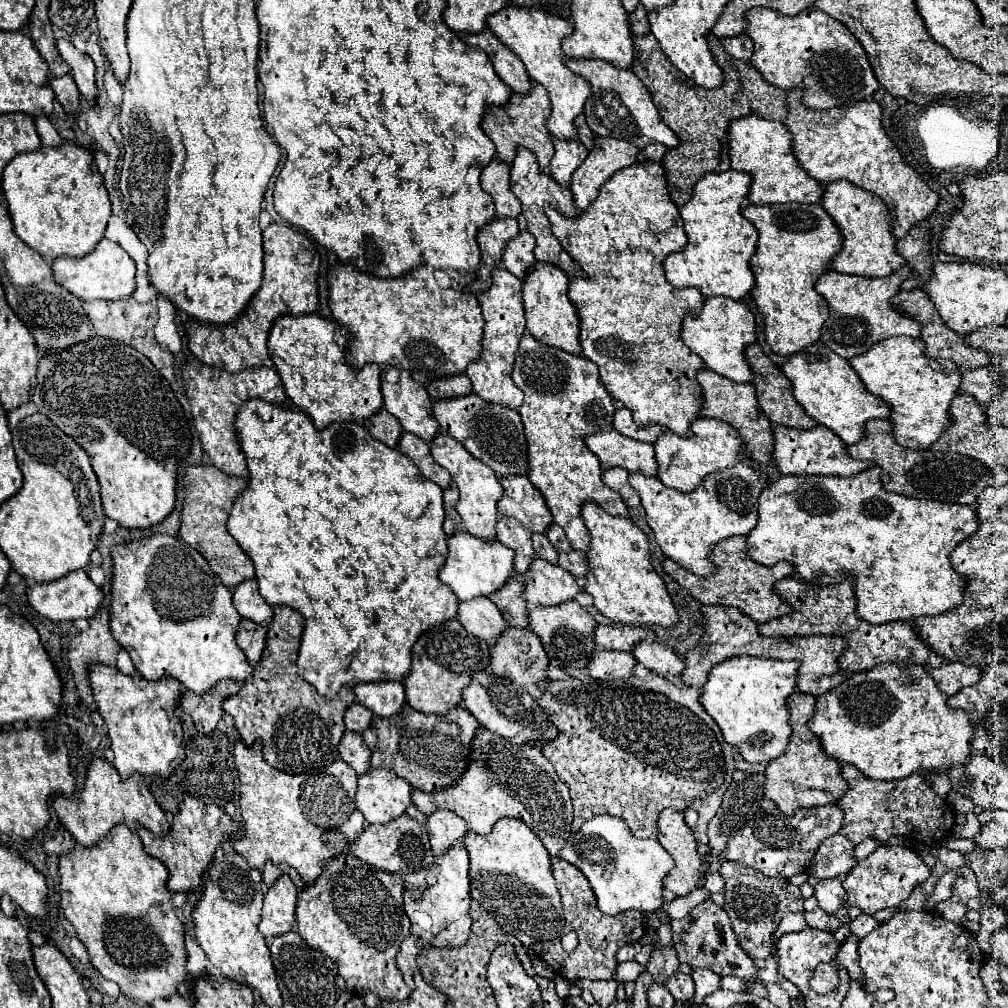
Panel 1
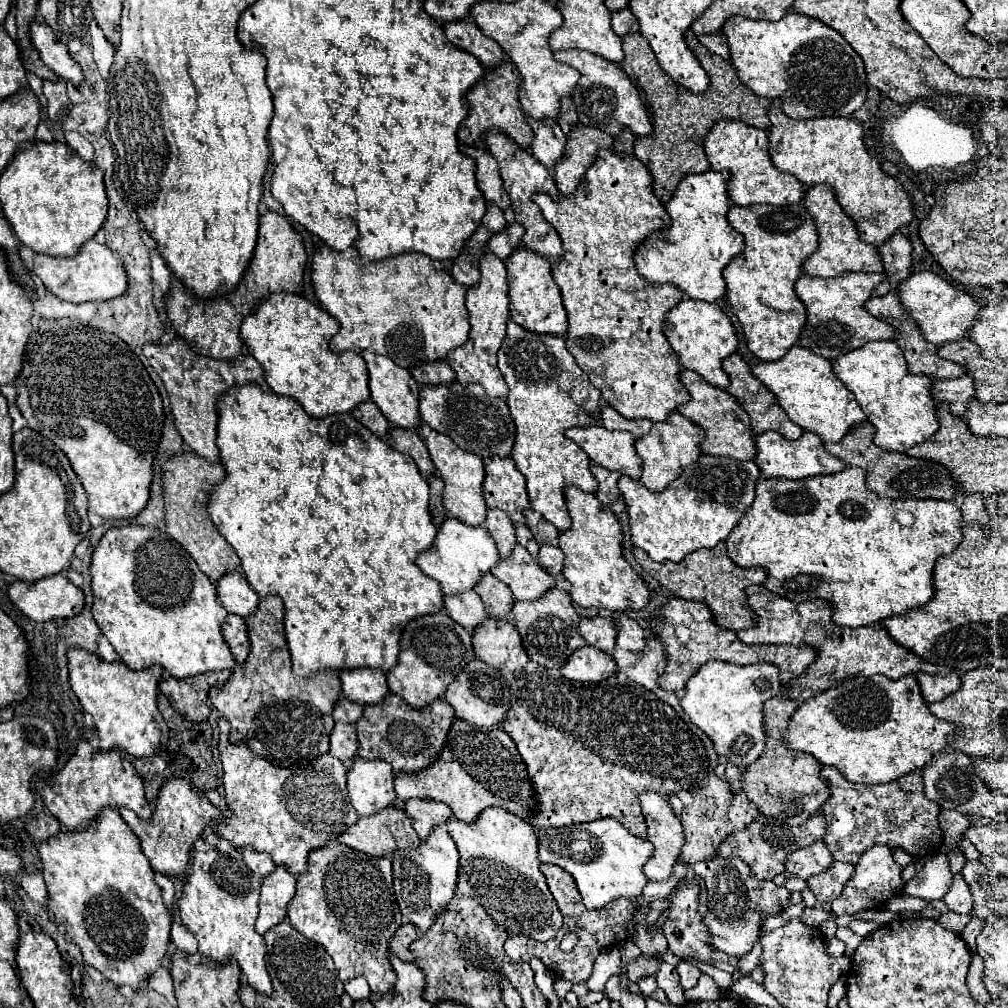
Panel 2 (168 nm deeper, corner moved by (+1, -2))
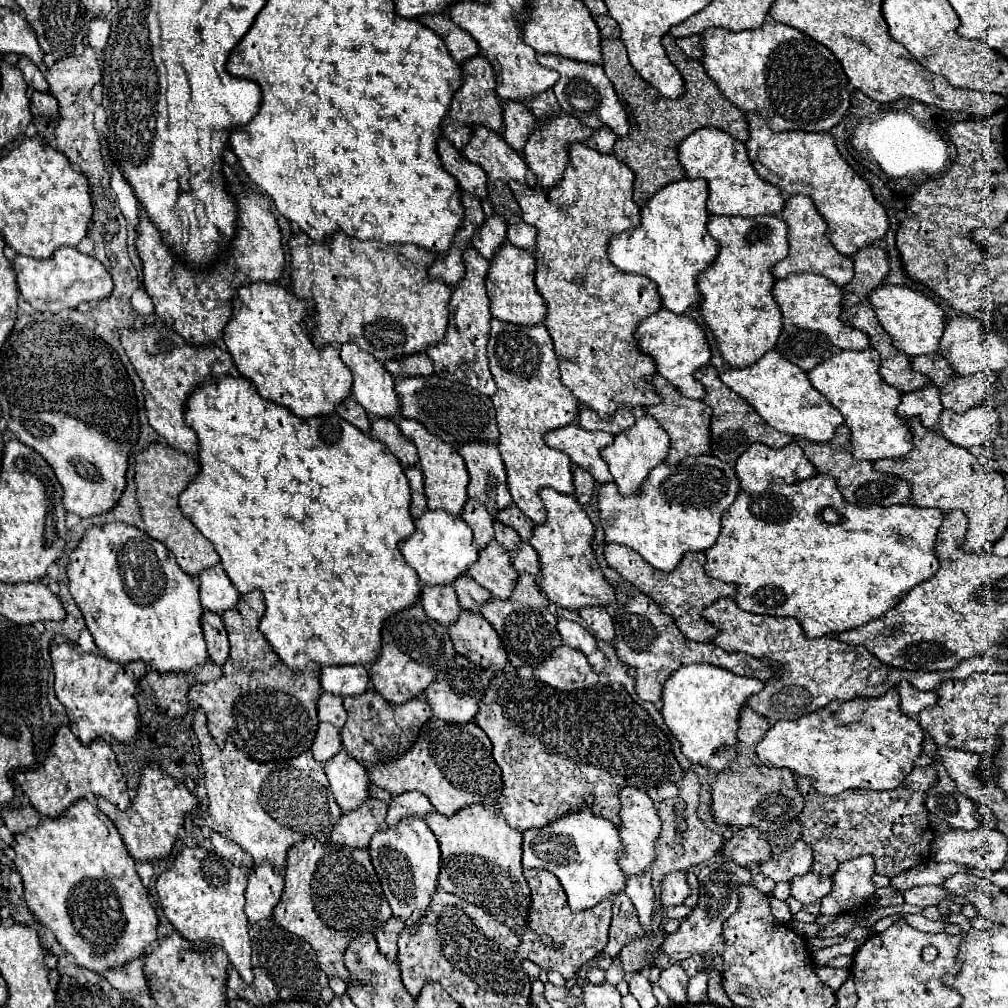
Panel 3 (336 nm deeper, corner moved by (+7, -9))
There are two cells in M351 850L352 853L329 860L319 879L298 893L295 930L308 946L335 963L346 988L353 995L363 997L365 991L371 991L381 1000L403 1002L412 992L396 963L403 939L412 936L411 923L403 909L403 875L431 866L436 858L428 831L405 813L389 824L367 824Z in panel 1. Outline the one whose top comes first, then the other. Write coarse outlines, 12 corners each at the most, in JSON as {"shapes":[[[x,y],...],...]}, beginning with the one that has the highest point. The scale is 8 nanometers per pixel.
{"shapes":[[[402,814],[366,825],[353,856],[406,875],[436,858],[428,831]],[[353,853],[298,893],[296,932],[353,995],[403,1002],[401,875]]]}

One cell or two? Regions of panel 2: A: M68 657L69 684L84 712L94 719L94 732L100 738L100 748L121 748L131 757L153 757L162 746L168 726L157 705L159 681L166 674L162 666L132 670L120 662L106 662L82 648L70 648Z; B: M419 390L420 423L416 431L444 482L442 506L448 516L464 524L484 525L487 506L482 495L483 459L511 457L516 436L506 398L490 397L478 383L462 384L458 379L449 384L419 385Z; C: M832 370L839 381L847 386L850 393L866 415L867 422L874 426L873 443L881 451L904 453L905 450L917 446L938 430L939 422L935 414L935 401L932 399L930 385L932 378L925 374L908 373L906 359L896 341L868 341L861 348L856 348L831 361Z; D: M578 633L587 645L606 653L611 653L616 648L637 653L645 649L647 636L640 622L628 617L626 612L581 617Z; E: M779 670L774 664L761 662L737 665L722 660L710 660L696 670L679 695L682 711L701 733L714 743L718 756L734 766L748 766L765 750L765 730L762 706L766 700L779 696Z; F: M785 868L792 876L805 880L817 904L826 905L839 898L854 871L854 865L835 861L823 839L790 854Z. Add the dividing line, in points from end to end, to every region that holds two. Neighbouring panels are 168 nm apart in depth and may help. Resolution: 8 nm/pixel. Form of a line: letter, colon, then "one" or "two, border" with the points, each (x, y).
A: one
B: two, border (420, 421), (423, 420), (437, 431), (445, 433), (460, 448), (475, 453), (482, 459)
C: one
D: two, border (610, 614), (610, 619), (616, 631), (615, 645), (617, 647)
E: one
F: two, border (834, 861), (823, 872), (816, 873), (805, 881)

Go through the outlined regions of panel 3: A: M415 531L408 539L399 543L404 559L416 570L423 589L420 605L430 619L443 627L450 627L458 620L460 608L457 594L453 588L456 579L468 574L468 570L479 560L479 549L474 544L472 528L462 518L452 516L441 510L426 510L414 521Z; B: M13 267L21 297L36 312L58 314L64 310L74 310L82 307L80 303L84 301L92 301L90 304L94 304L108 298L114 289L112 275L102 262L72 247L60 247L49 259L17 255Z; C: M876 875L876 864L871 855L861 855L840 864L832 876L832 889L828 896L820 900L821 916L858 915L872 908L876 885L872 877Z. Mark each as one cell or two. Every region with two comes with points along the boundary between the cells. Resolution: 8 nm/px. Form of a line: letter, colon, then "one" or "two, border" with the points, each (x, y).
A: two, border (423, 585), (425, 584), (429, 587), (452, 585)
B: one
C: one

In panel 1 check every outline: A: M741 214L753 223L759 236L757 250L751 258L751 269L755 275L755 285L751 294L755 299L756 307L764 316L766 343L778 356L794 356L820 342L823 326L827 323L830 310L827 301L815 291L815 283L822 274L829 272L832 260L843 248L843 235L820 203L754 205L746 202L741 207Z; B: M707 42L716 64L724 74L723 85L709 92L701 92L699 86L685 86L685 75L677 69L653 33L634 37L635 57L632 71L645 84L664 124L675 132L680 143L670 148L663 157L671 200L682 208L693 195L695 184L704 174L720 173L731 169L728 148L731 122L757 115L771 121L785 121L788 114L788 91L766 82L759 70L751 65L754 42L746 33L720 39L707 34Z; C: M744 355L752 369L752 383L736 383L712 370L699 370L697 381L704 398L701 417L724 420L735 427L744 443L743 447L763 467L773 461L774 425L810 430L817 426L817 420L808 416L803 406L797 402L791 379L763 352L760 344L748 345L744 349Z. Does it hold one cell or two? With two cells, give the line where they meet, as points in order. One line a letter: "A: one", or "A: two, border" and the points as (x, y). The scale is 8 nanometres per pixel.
A: one
B: two, border (720, 39), (719, 42), (728, 54), (750, 63)
C: two, border (752, 383), (751, 385), (755, 389), (755, 399), (758, 402), (759, 408), (773, 425)

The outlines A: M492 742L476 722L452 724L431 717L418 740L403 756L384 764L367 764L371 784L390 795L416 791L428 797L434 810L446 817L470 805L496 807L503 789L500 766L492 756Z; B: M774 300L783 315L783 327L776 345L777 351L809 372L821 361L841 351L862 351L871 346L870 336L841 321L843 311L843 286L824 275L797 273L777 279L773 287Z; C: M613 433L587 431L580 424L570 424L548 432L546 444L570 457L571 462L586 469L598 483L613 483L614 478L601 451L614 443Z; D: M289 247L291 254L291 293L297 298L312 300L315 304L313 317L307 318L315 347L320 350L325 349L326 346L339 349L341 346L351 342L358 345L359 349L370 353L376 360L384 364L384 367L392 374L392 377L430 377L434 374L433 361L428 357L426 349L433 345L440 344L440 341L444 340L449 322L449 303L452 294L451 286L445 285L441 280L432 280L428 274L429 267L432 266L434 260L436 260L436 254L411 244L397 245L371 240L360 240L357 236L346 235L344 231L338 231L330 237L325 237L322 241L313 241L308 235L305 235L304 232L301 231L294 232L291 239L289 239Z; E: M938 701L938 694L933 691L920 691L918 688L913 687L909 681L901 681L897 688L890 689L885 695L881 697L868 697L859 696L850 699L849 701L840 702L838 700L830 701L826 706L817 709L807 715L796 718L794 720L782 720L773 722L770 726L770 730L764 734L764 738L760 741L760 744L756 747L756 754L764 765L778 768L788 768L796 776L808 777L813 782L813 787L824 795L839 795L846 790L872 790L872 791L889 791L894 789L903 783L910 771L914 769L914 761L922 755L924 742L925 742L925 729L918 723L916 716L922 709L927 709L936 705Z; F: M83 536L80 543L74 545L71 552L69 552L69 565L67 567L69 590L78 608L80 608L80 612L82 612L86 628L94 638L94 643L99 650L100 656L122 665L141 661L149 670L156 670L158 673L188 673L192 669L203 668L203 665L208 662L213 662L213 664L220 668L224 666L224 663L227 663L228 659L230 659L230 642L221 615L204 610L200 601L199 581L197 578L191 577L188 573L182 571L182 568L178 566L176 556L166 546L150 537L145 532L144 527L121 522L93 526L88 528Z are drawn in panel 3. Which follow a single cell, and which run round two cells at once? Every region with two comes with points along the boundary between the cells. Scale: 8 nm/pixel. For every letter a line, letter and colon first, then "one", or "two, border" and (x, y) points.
A: one
B: one
C: one
D: two, border (425, 353), (415, 352), (410, 355), (400, 356), (384, 364)
E: two, border (897, 688), (899, 708), (906, 714), (915, 717)
F: two, border (205, 610), (201, 616), (201, 629), (205, 639), (207, 655), (211, 661)

